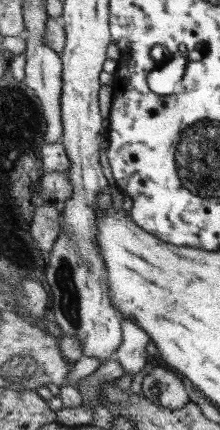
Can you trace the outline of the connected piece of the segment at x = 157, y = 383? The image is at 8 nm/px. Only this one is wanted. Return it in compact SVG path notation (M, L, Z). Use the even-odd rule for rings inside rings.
M152 368L142 377L141 391L146 399L160 403L162 407L180 410L188 403L184 385L174 373L166 369Z

